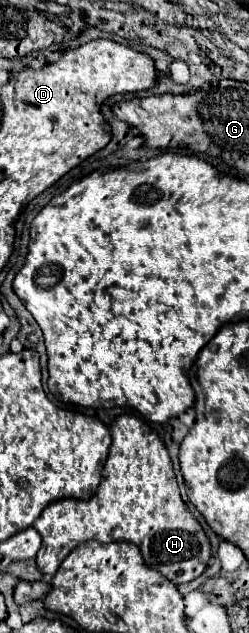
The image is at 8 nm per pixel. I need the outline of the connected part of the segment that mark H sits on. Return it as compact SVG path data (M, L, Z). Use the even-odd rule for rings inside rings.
M121 415L115 419L111 425L111 449L109 457L105 461L103 469L103 479L97 489L97 493L87 499L87 501L75 501L75 499L63 499L63 501L53 501L43 509L39 515L39 521L35 521L35 529L41 535L41 549L37 553L37 567L43 575L55 575L57 569L61 567L63 559L83 541L87 539L97 539L99 543L111 543L111 541L129 541L135 543L141 549L141 555L147 565L163 573L167 579L171 579L175 585L189 583L195 577L199 577L205 567L209 565L211 559L211 545L209 539L205 537L203 527L199 521L191 515L187 505L183 503L179 495L179 485L175 479L175 471L169 459L169 453L165 445L161 443L159 435L147 427L143 419L137 415Z

